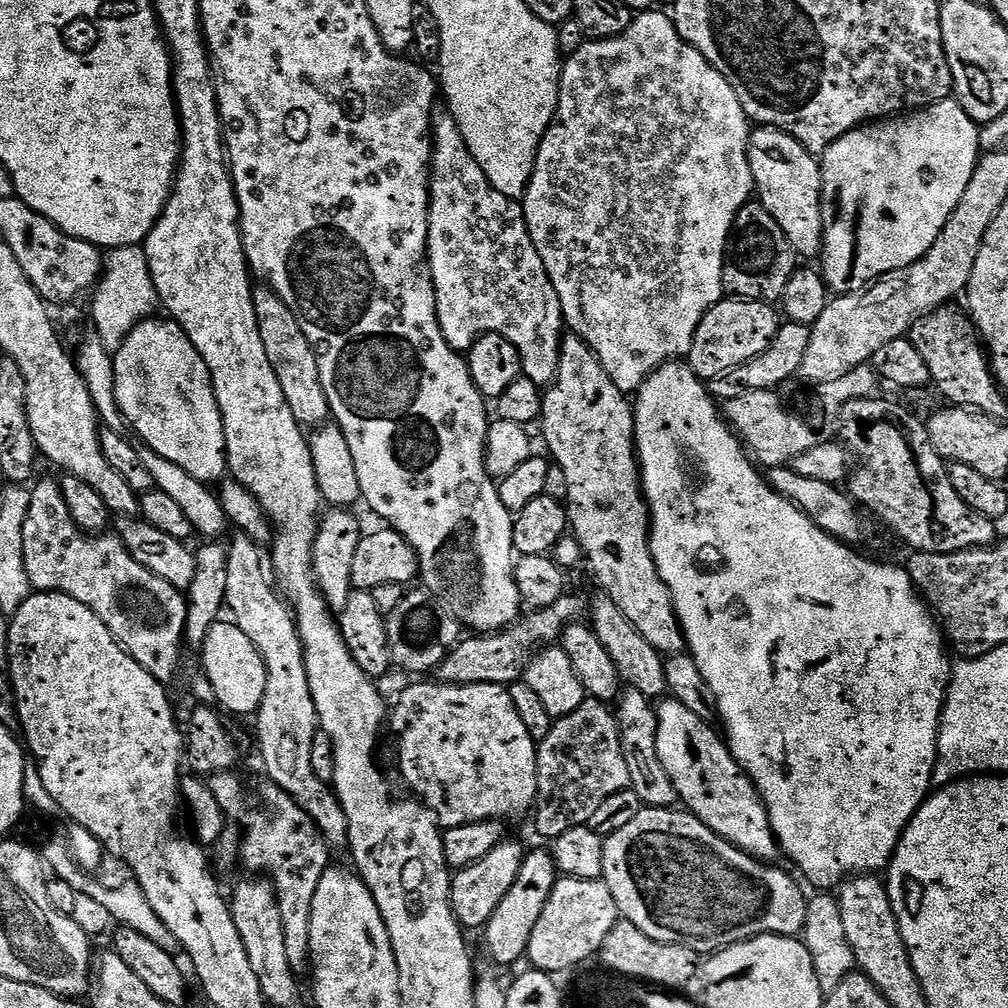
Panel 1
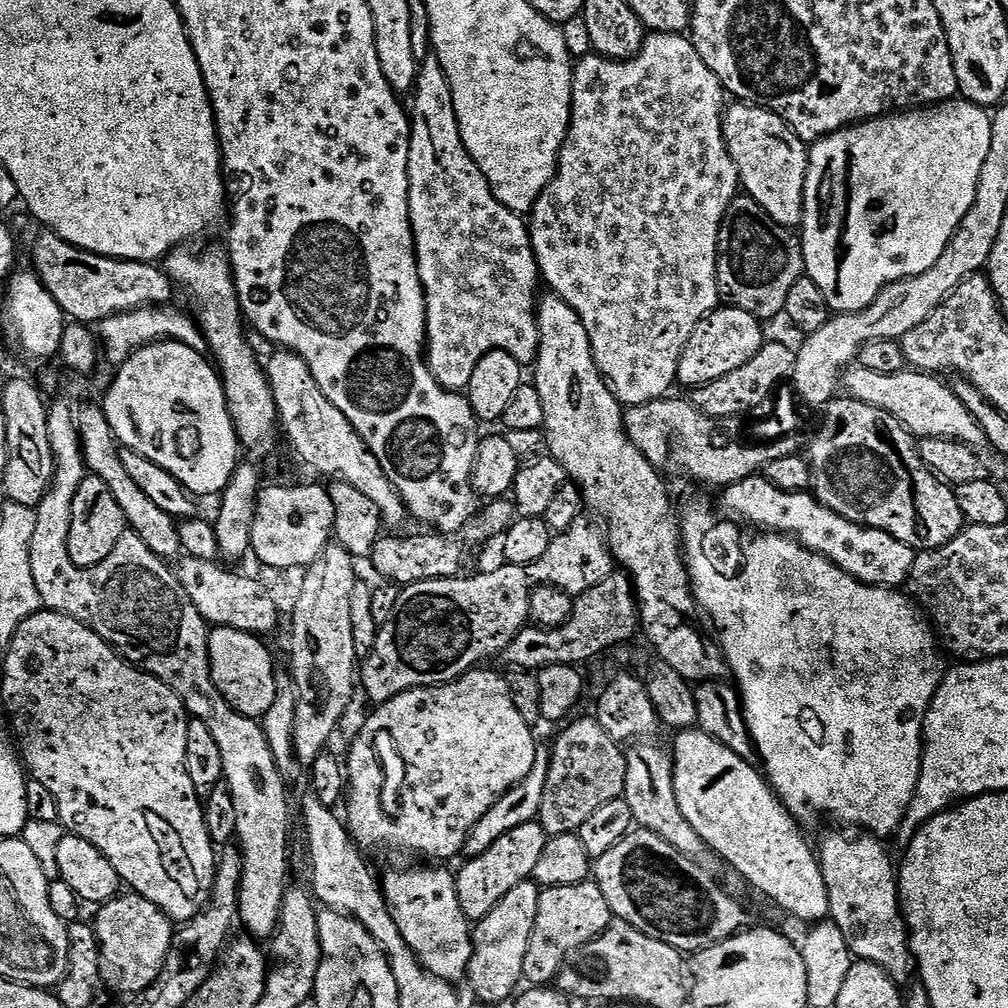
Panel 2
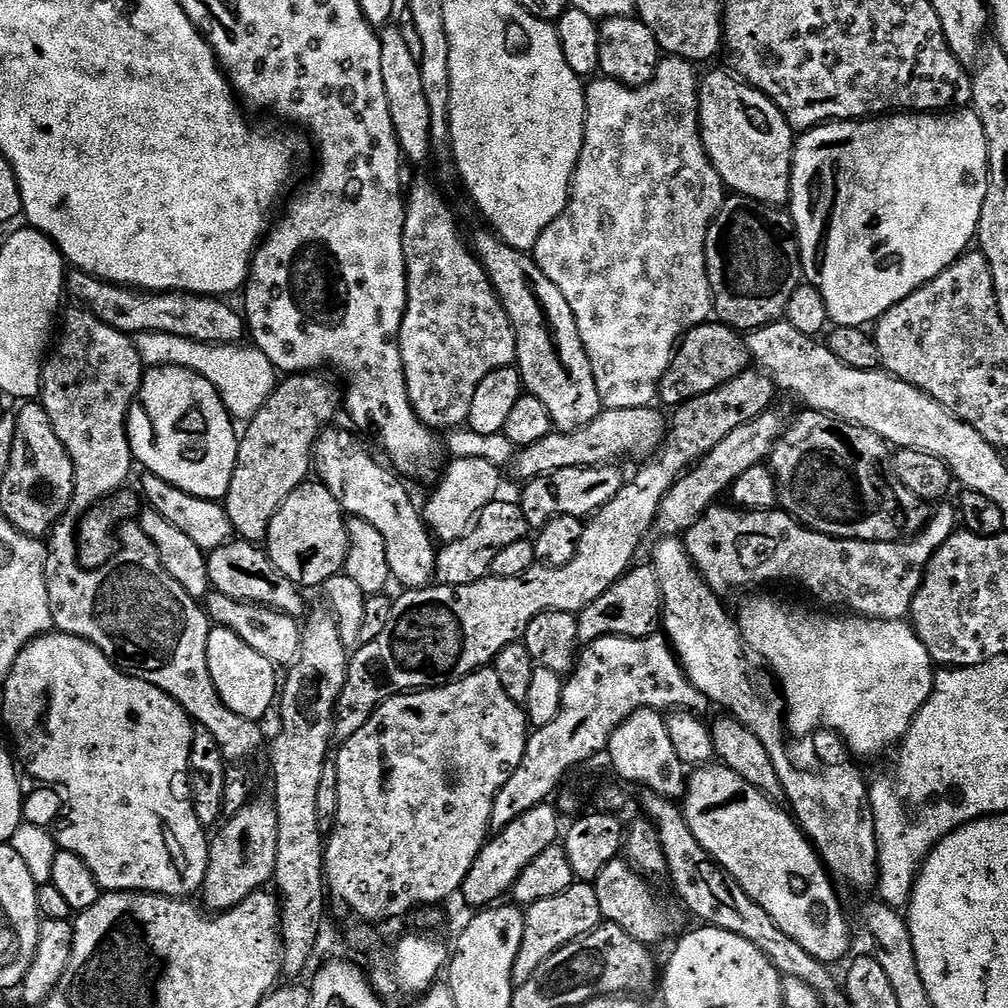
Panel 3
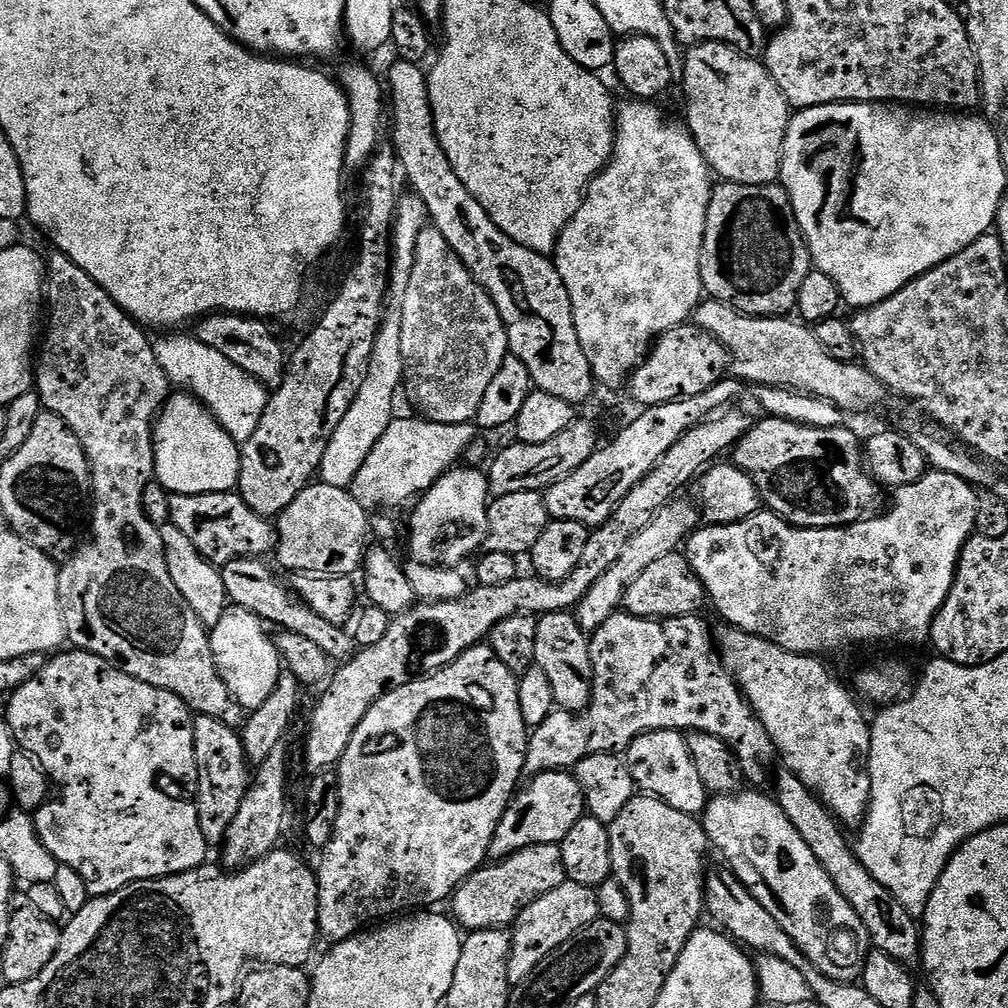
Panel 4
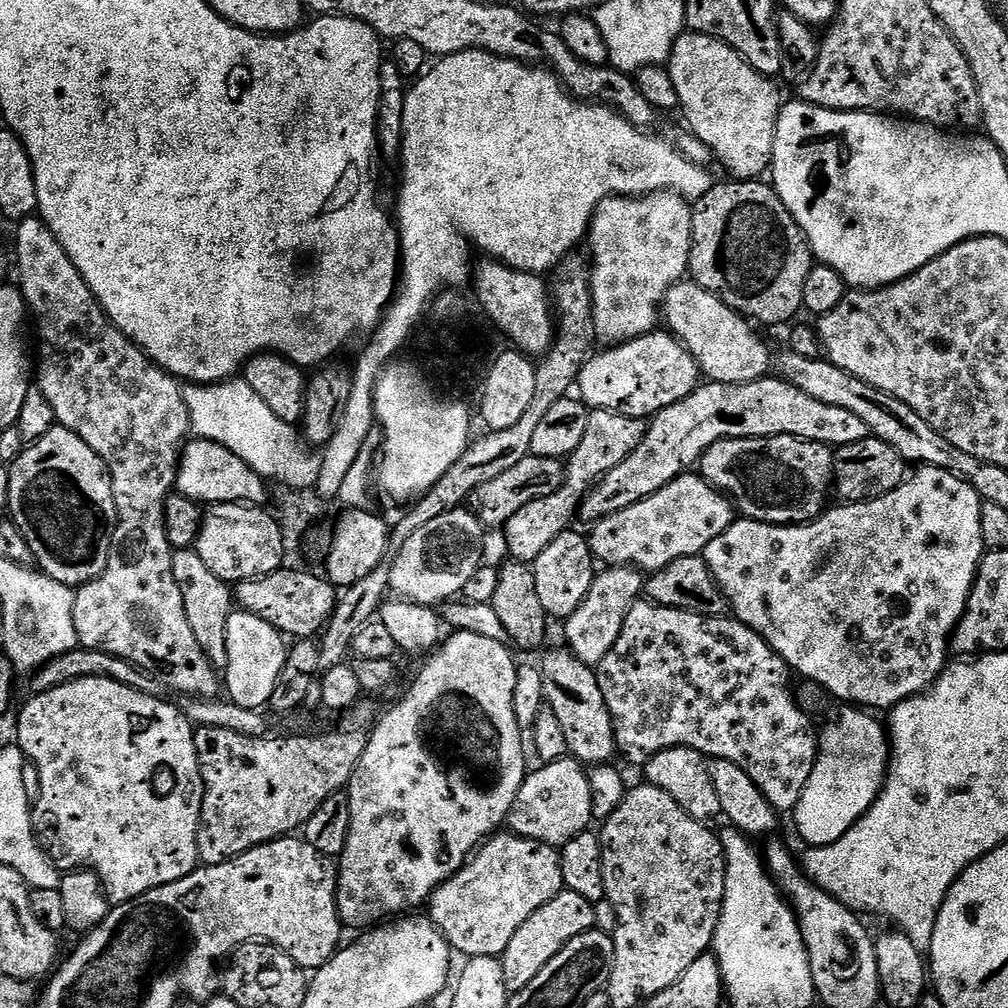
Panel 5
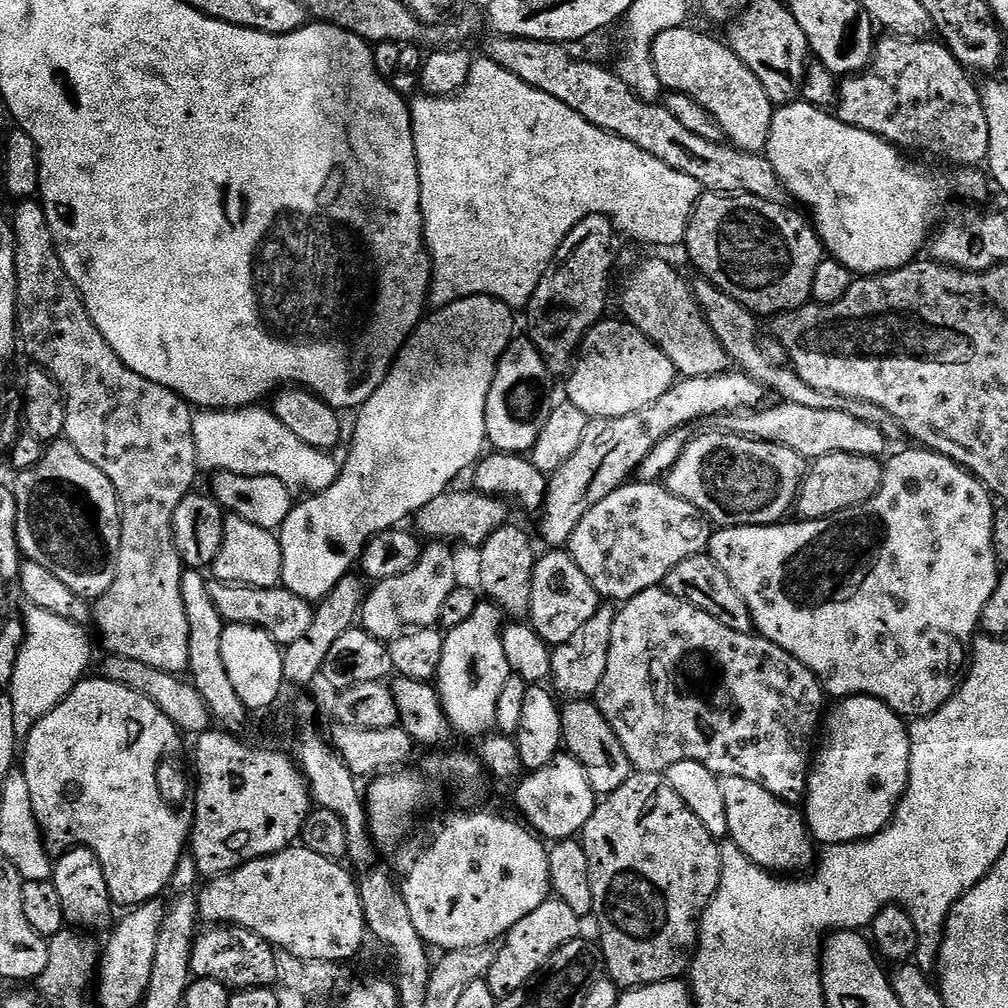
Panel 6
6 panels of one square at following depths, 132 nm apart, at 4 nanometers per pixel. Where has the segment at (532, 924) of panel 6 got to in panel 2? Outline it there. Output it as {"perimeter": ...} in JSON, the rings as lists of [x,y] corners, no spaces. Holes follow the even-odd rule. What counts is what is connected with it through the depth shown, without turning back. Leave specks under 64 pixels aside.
{"perimeter":[[[591,879],[574,886],[554,886],[543,889],[534,918],[534,930],[526,946],[524,959],[524,980],[532,986],[548,986],[556,979],[560,963],[576,948],[598,938],[614,919],[606,897]]]}

